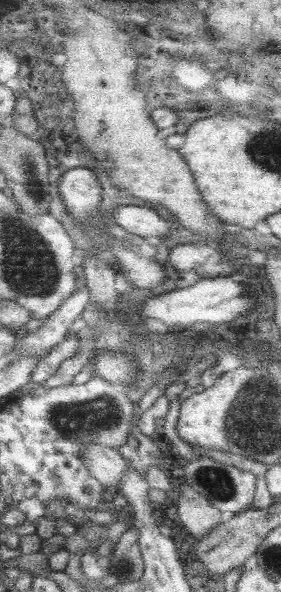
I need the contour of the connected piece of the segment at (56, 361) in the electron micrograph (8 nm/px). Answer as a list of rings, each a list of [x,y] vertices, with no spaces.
[[[74,329],[74,331],[70,331],[70,335],[66,337],[66,341],[60,347],[54,347],[52,353],[48,353],[46,357],[40,359],[40,365],[32,373],[32,383],[36,383],[36,385],[46,383],[54,373],[58,373],[58,369],[62,367],[62,363],[66,359],[72,359],[78,355],[78,349],[80,349],[80,341],[76,339],[76,329]]]

